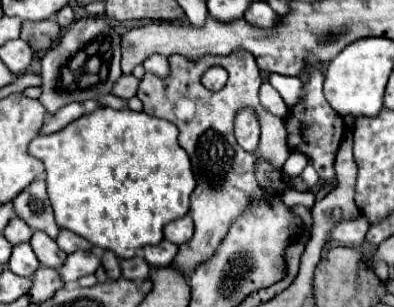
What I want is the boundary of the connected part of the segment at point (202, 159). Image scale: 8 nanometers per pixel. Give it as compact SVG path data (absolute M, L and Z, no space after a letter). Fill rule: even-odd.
M236 50L230 56L206 56L202 60L186 60L182 56L172 56L172 74L168 78L156 78L146 72L140 82L138 98L144 102L144 112L156 118L164 118L178 126L180 146L188 152L192 160L192 168L196 174L196 190L190 198L190 214L194 218L194 236L190 242L182 244L174 262L170 264L180 274L188 276L194 272L200 262L212 258L224 234L228 234L228 226L232 226L232 218L238 218L254 200L264 196L264 188L256 182L256 154L244 152L234 138L234 118L238 110L252 108L258 114L258 120L264 128L264 140L260 158L270 162L272 168L282 168L290 150L286 148L286 130L278 116L268 114L258 102L258 88L262 84L260 70L256 60L246 50ZM224 66L228 72L228 82L222 90L210 92L200 82L202 68Z

